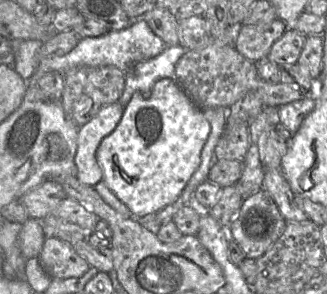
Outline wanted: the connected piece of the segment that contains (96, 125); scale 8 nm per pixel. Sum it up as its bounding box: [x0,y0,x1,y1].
[74,102,124,187]

